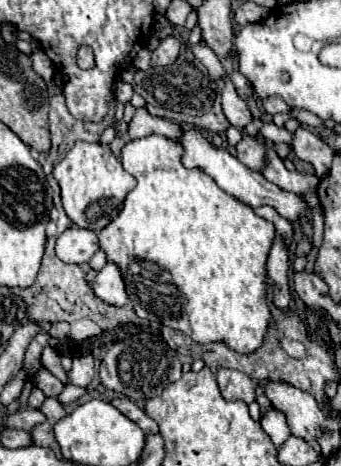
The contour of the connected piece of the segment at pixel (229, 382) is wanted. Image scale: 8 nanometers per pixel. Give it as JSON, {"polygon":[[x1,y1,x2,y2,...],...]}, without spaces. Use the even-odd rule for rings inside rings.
{"polygon":[[217,368,215,376,225,400,243,400,245,404,255,400,255,382,243,372,231,368]]}

